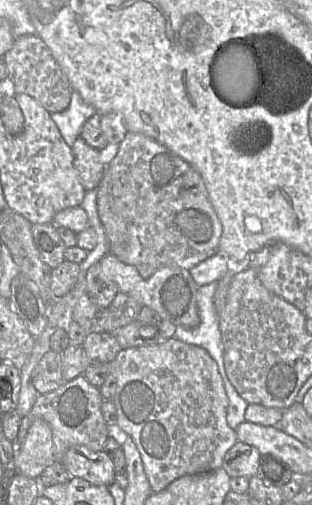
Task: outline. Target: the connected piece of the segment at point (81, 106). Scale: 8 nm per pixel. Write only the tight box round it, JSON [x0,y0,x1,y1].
[50,90,96,147]

